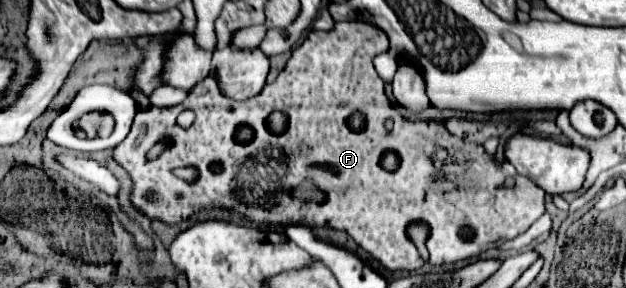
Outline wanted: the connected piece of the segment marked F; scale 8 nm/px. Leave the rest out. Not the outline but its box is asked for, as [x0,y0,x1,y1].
[112,19,546,271]

